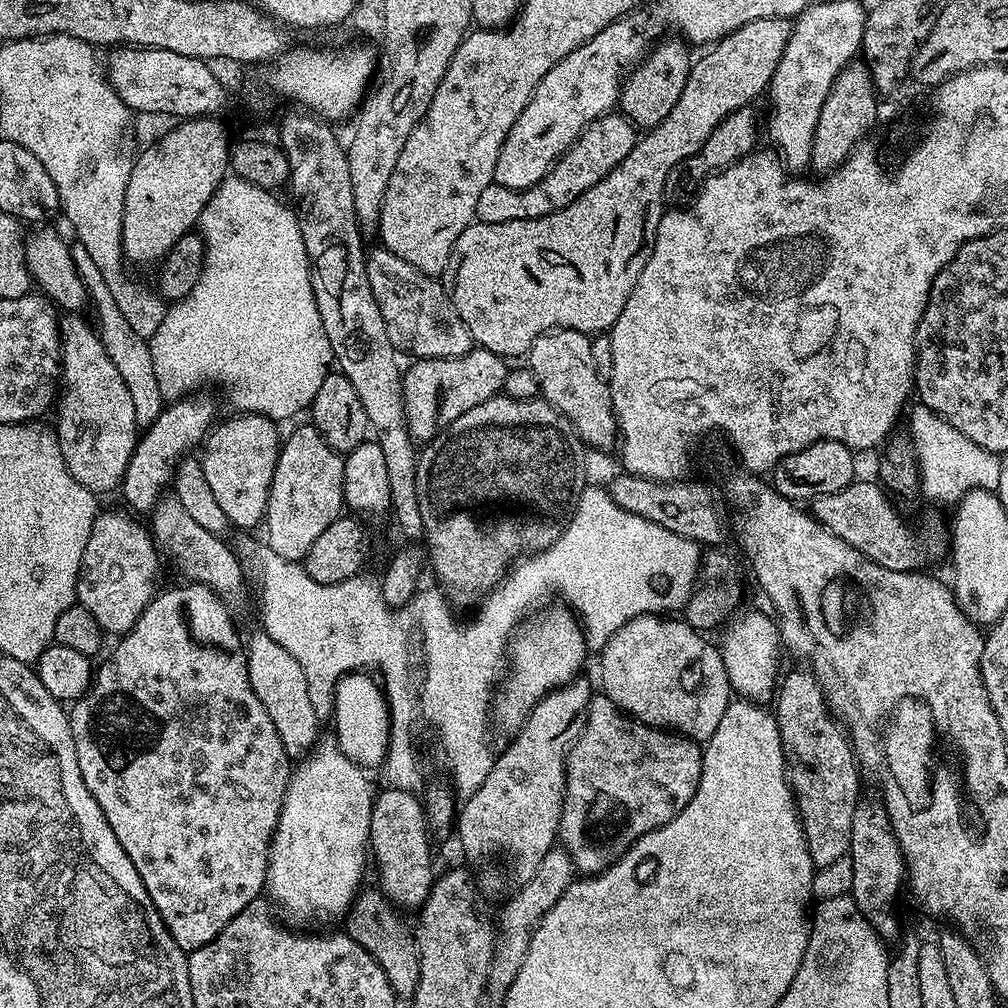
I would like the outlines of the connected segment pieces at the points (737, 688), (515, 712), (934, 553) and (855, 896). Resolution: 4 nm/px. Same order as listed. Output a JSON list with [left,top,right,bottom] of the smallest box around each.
[[720,612,782,702],[490,607,590,734],[810,478,950,572],[850,798,906,941]]

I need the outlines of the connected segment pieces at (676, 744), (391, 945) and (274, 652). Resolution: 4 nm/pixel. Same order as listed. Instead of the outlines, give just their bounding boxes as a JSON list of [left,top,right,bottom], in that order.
[[560,694,702,876],[346,887,420,998],[246,630,321,758]]

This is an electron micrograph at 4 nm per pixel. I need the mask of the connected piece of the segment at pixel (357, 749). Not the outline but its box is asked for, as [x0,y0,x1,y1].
[330,670,392,770]

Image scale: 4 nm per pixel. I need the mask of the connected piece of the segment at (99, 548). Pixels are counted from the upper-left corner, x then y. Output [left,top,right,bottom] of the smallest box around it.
[76,511,161,638]

